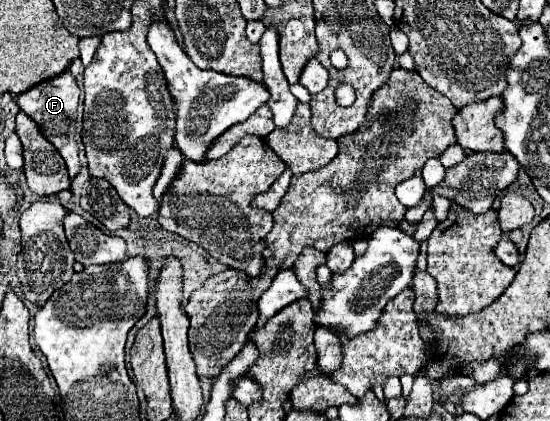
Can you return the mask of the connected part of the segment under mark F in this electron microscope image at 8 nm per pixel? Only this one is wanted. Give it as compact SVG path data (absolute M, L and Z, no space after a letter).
M64 70L64 74L58 74L56 78L50 78L48 82L40 82L26 90L24 94L16 96L16 104L24 114L28 114L40 128L40 132L56 146L56 150L62 154L70 178L74 178L80 170L80 160L78 160L78 146L74 142L76 134L76 106L78 106L78 96L80 88L72 76L70 70Z

